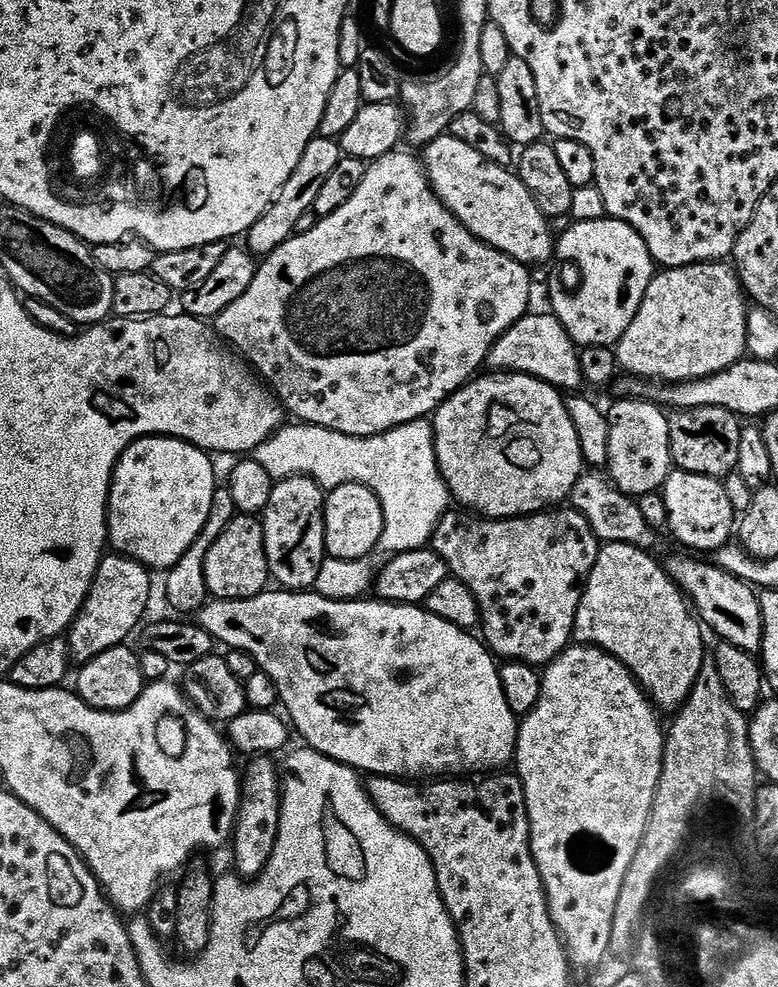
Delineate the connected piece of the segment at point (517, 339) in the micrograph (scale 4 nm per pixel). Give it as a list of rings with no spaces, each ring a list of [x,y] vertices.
[[[523,316],[490,350],[486,361],[489,369],[497,372],[524,372],[527,376],[537,376],[554,388],[576,390],[585,383],[580,369],[580,353],[572,343],[568,332],[560,321],[549,317]]]

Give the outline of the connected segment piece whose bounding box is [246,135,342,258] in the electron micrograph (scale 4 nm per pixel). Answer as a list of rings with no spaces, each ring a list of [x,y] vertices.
[[[317,135],[316,139],[309,142],[306,150],[302,150],[302,162],[298,162],[294,174],[290,174],[286,186],[282,186],[282,190],[262,214],[262,218],[258,218],[254,226],[248,229],[246,248],[252,256],[256,258],[269,256],[274,250],[278,250],[278,246],[282,246],[291,236],[296,235],[296,227],[302,214],[312,211],[314,198],[318,198],[326,178],[330,178],[330,173],[333,172],[334,166],[338,166],[341,158],[339,139],[331,140]]]

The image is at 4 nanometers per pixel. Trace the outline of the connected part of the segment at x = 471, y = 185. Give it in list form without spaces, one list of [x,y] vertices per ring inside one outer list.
[[[450,134],[442,135],[434,142],[423,145],[422,152],[422,163],[428,173],[428,182],[436,191],[436,196],[460,219],[462,226],[470,230],[470,234],[477,236],[482,243],[505,252],[507,256],[525,266],[544,264],[547,260],[549,263],[553,259],[556,240],[554,232],[552,236],[551,226],[548,225],[551,224],[549,217],[544,216],[542,210],[538,210],[538,202],[534,202],[530,190],[526,190],[515,171],[482,158],[478,150],[466,146],[466,142],[458,142],[458,138]]]

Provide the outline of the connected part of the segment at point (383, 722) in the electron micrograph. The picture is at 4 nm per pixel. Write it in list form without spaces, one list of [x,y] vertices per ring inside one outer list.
[[[265,590],[258,596],[251,596],[245,600],[217,600],[215,598],[209,599],[208,603],[200,609],[198,613],[198,623],[200,627],[208,631],[212,635],[213,641],[224,644],[229,644],[229,649],[237,652],[245,652],[250,654],[256,660],[256,666],[259,671],[270,674],[270,678],[274,678],[275,685],[278,686],[278,694],[280,695],[280,704],[283,711],[286,713],[287,719],[290,721],[291,727],[297,733],[304,735],[303,743],[309,748],[318,750],[322,754],[326,754],[330,758],[334,758],[343,764],[349,764],[354,769],[359,770],[364,774],[371,774],[372,776],[395,776],[397,778],[460,778],[465,774],[488,774],[493,770],[500,770],[503,764],[511,765],[516,754],[516,730],[518,727],[518,718],[510,710],[510,706],[506,702],[506,694],[502,694],[502,682],[500,681],[500,669],[498,667],[498,660],[490,651],[487,644],[476,640],[472,637],[471,631],[464,631],[456,625],[452,625],[450,621],[444,621],[440,617],[436,617],[434,613],[428,612],[424,606],[417,606],[414,604],[389,604],[379,598],[361,598],[359,600],[331,600],[325,596],[320,596],[314,590],[305,590],[303,592],[293,592],[291,590]]]

